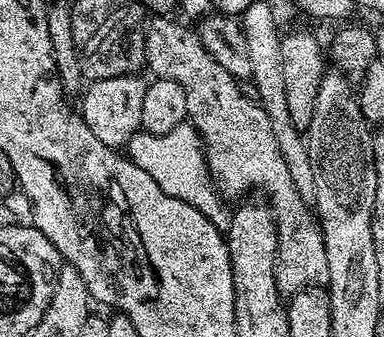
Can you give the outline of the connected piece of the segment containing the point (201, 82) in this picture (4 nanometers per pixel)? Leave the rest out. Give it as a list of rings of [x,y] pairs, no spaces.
[[[154,17],[145,24],[144,30],[146,32],[146,62],[145,66],[150,67],[151,76],[159,79],[171,79],[180,85],[180,89],[184,89],[184,93],[188,97],[188,113],[186,118],[191,127],[198,130],[198,135],[202,139],[202,151],[206,154],[206,164],[210,170],[210,175],[214,178],[214,185],[218,188],[223,196],[231,197],[230,195],[242,195],[245,191],[250,191],[255,187],[258,191],[263,191],[265,202],[268,204],[271,211],[274,213],[274,220],[276,221],[276,229],[278,230],[278,260],[276,261],[276,285],[278,292],[284,297],[289,297],[300,293],[300,289],[305,287],[326,287],[329,284],[328,277],[328,253],[324,249],[324,237],[322,236],[322,228],[319,227],[315,212],[312,210],[311,204],[304,201],[304,197],[300,197],[300,193],[296,191],[296,184],[292,182],[292,173],[288,170],[288,164],[284,162],[284,157],[280,153],[280,145],[276,145],[276,136],[272,133],[272,124],[268,122],[268,113],[264,113],[261,103],[255,101],[249,94],[245,95],[241,91],[239,80],[232,78],[228,73],[228,69],[223,69],[214,58],[208,54],[208,49],[204,49],[204,45],[199,41],[197,34],[193,30],[190,31],[185,27],[185,22],[177,23],[174,17]]]

